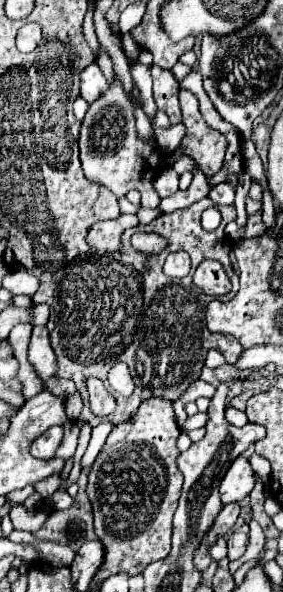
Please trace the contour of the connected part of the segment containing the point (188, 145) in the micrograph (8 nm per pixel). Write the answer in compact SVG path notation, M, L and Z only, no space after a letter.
M181 91L181 111L183 125L187 127L187 135L183 137L181 145L185 153L193 157L204 175L210 179L223 167L227 139L203 121L197 97L191 91Z

